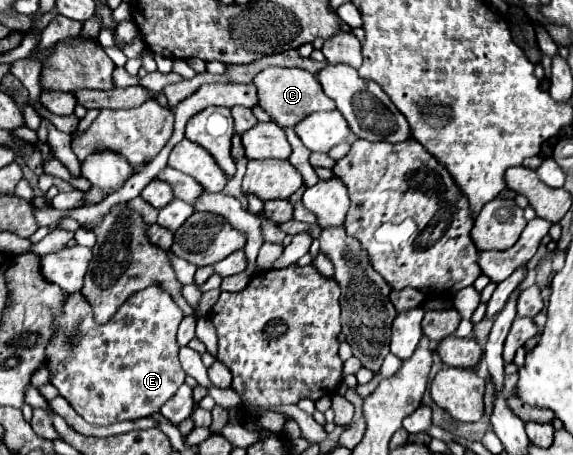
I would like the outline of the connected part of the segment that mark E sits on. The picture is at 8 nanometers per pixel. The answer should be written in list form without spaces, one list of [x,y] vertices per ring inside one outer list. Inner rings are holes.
[[[154,285],[134,293],[108,325],[96,325],[92,307],[80,293],[72,293],[64,315],[56,321],[56,333],[46,347],[52,371],[50,383],[92,425],[148,417],[184,383],[186,373],[180,367],[176,343],[176,329],[182,317],[184,313],[172,295]]]

